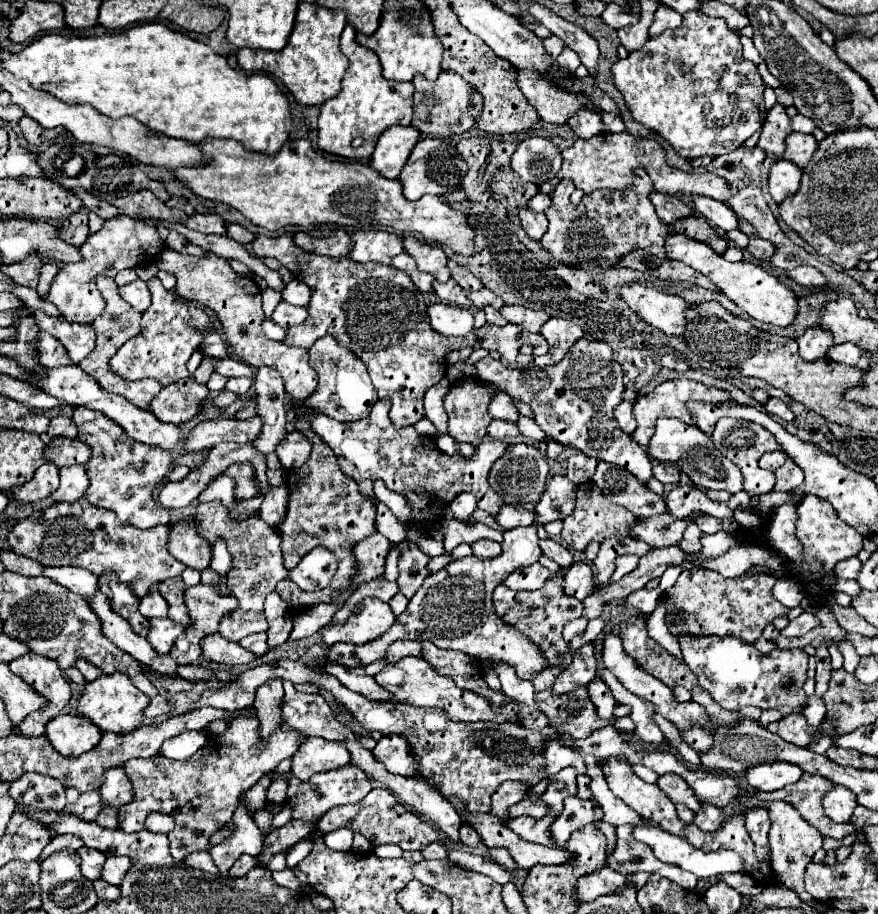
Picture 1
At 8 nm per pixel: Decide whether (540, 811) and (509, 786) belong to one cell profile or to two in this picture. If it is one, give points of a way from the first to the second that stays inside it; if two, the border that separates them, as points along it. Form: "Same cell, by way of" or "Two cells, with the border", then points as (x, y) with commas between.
Two cells, with the border (507, 820), (508, 811), (512, 808), (512, 805), (520, 803), (520, 801), (522, 801), (522, 799), (524, 799), (524, 797), (528, 795)

